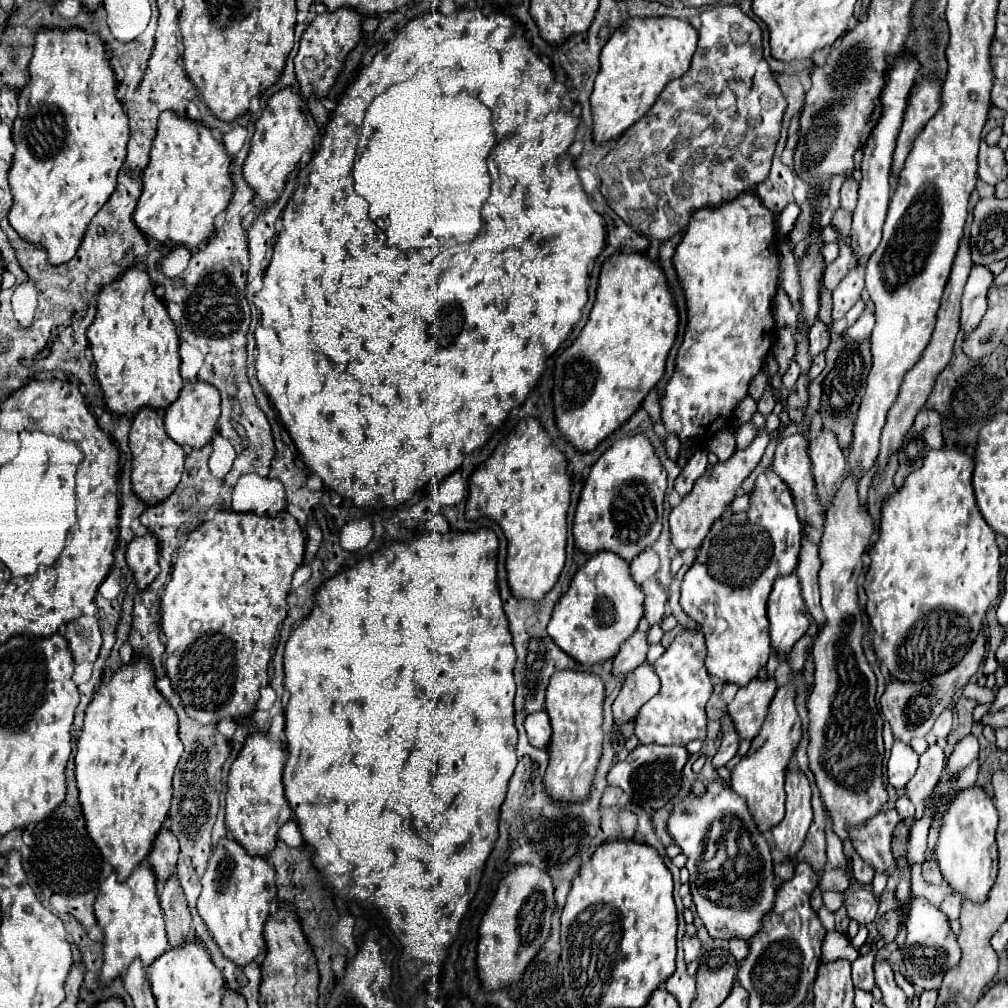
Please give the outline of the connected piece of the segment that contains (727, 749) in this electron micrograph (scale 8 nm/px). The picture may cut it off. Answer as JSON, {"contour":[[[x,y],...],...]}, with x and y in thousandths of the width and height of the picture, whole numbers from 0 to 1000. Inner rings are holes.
{"contour":[[[719,709],[717,715],[715,715],[715,727],[717,727],[717,731],[715,731],[715,741],[713,741],[711,749],[707,751],[707,761],[709,761],[709,763],[721,759],[721,757],[729,751],[729,747],[731,747],[731,743],[733,743],[733,735],[735,735],[723,709]]]}

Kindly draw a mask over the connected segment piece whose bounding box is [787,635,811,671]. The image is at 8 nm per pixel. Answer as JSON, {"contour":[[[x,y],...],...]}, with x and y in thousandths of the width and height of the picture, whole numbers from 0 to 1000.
{"contour":[[[799,630],[799,632],[795,632],[795,634],[787,640],[787,644],[783,646],[783,650],[781,650],[781,658],[785,660],[787,666],[795,666],[795,664],[797,664],[797,660],[799,660],[799,652],[801,652],[801,640],[803,640],[803,636],[805,636],[805,632]]]}

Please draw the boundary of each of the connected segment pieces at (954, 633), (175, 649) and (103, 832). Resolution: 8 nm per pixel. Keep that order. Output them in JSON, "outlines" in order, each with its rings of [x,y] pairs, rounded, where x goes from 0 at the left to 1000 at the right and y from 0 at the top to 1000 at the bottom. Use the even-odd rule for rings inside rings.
{"outlines":[[[[932,445],[932,447],[924,447],[920,449],[916,463],[906,467],[904,473],[900,473],[900,479],[876,501],[874,505],[874,521],[872,521],[872,535],[866,539],[866,543],[862,545],[862,566],[858,570],[858,590],[860,590],[860,610],[864,614],[864,622],[866,622],[866,646],[870,648],[874,660],[880,662],[880,666],[884,668],[886,674],[896,676],[896,678],[916,678],[918,674],[924,674],[932,668],[939,668],[939,664],[945,664],[959,648],[959,644],[965,640],[967,632],[971,630],[973,622],[975,622],[975,612],[981,604],[981,600],[985,596],[989,596],[991,592],[991,568],[993,568],[993,559],[991,559],[991,543],[987,539],[987,527],[979,521],[979,517],[975,517],[975,511],[971,509],[967,491],[965,491],[965,453],[961,453],[959,449],[951,447],[951,445]]],[[[215,507],[213,513],[201,521],[197,521],[191,529],[186,531],[186,537],[178,543],[172,564],[170,564],[170,574],[162,584],[160,590],[160,624],[166,632],[164,636],[164,666],[170,676],[172,686],[180,691],[180,699],[184,701],[186,709],[199,719],[213,719],[225,711],[229,713],[241,713],[253,705],[253,699],[257,695],[257,686],[267,680],[266,662],[269,656],[269,640],[277,628],[277,620],[285,612],[285,590],[289,582],[291,568],[301,561],[301,549],[303,549],[303,529],[295,521],[295,515],[287,511],[285,507],[277,509],[275,513],[255,513],[253,509],[233,509],[233,507]]],[[[134,652],[92,689],[74,747],[74,773],[84,822],[118,874],[124,874],[148,848],[168,809],[172,767],[180,747],[176,709],[156,686],[148,656]]]]}

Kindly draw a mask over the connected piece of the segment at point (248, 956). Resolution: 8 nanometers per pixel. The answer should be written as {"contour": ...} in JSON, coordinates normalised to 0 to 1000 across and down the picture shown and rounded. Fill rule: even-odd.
{"contour":[[[219,832],[207,852],[199,876],[201,884],[195,892],[195,904],[201,918],[223,951],[237,959],[247,957],[263,943],[261,920],[267,912],[267,898],[273,892],[273,886],[269,886],[269,880],[273,878],[273,862],[269,862],[265,852],[245,848],[235,834]]]}

